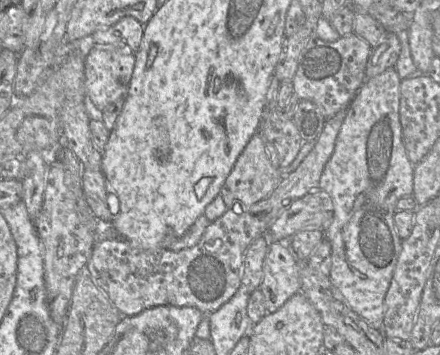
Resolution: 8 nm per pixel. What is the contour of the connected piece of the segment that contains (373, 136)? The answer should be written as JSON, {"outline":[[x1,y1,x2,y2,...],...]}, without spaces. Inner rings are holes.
{"outline":[[395,67,388,68,381,74,366,78,365,82,355,95,354,99,349,104,345,111,344,120,339,130,334,152,326,164,322,176,320,178,319,187,326,191,333,200,334,215,330,223,325,229,325,238,331,243,331,259,332,266,330,272,330,278,333,284,344,296,351,309,358,314,361,318,366,320,375,329,382,330,384,314,385,314,385,296,393,277,393,273,398,262,402,250,402,239,398,235,394,216,397,212,397,202,404,196,413,195,414,190,414,168,415,165,411,163,407,155,407,151,402,139,402,127,400,123,399,107,400,107,400,82,401,78]]}

